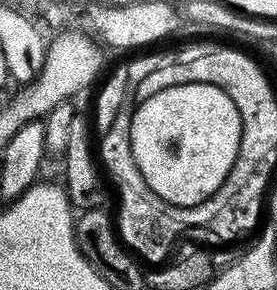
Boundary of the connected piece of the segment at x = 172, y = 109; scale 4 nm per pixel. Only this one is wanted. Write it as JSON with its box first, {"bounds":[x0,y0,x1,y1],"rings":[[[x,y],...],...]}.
{"bounds":[129,83,242,207],"rings":[[[187,83],[186,85],[167,87],[162,89],[162,93],[154,93],[154,97],[139,100],[135,104],[132,113],[132,124],[130,125],[129,133],[132,156],[134,161],[138,161],[138,169],[141,171],[142,177],[146,177],[147,190],[151,194],[153,191],[168,207],[193,207],[210,198],[220,188],[222,181],[226,181],[226,177],[238,157],[238,145],[242,137],[242,121],[240,120],[238,109],[234,109],[234,101],[230,101],[230,97],[226,97],[226,93],[222,89],[218,89],[209,83]]]}

